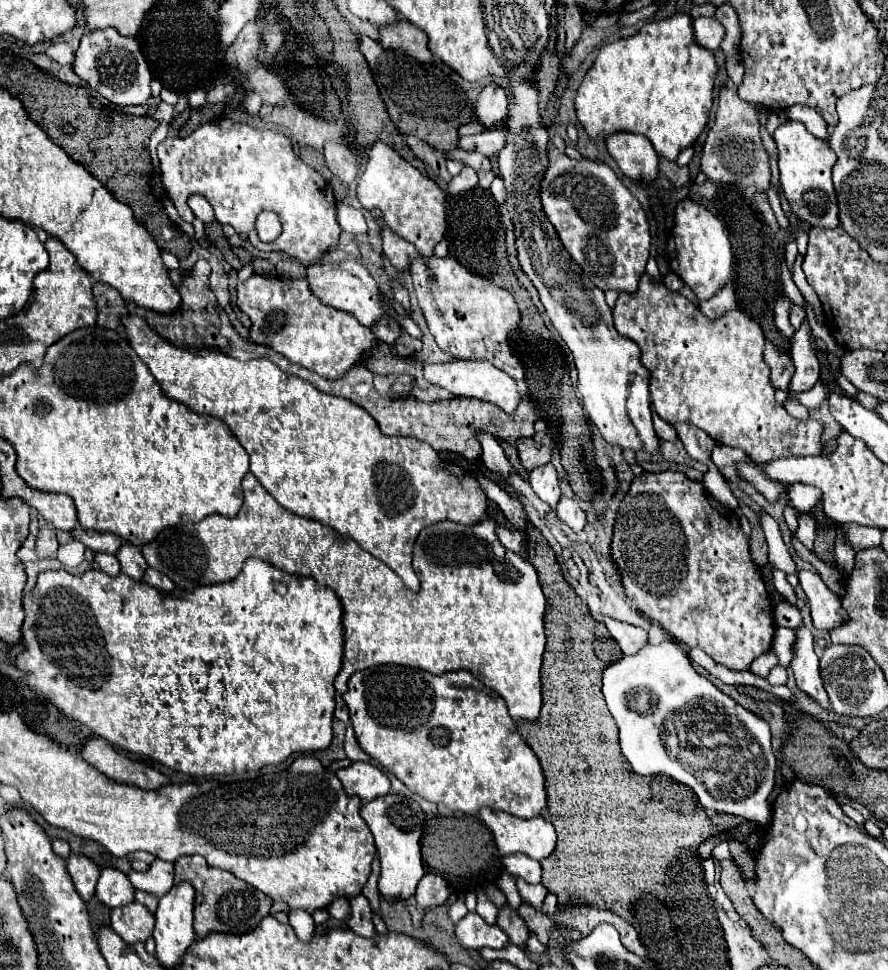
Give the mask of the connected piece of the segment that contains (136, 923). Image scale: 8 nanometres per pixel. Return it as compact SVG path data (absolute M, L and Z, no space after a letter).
M132 902L110 912L110 928L126 944L146 942L154 930L154 916L148 912L146 906Z

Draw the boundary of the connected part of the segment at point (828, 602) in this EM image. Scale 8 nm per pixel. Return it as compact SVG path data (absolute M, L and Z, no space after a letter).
M800 570L798 578L800 578L802 590L808 596L814 628L830 632L832 628L842 626L846 622L848 614L842 608L840 598L828 590L828 586L822 582L822 578L810 570Z

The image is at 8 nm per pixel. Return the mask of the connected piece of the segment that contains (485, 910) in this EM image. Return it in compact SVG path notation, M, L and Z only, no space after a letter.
M484 890L477 891L477 907L476 912L488 922L488 924L496 924L496 916L498 916L498 908L488 900Z

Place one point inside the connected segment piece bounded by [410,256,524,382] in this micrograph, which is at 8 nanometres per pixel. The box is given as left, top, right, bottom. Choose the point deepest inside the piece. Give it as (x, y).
(465, 328)

